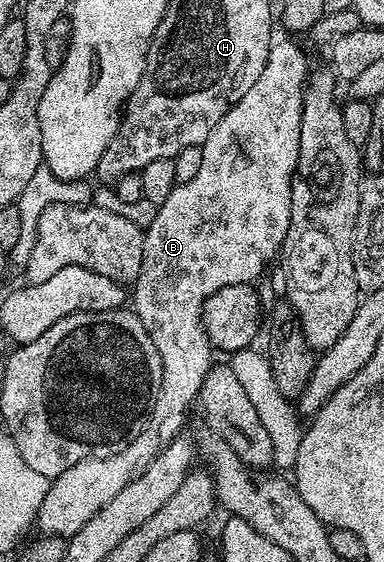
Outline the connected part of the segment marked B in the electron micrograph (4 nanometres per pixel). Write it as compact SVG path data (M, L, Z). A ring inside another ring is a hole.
M274 41L267 56L267 64L255 84L211 128L207 140L199 147L201 163L199 172L186 182L178 182L177 186L163 200L155 212L155 220L144 229L143 264L139 268L139 276L131 286L131 309L143 320L143 328L147 328L147 336L151 336L151 344L155 344L155 352L159 352L161 361L161 387L159 396L155 396L155 404L150 410L147 421L141 431L132 438L119 452L106 458L88 458L63 472L49 483L47 496L43 496L43 504L37 513L36 529L50 538L72 538L99 508L111 504L131 480L143 476L147 472L147 464L167 448L174 438L182 433L181 425L185 422L185 413L194 409L198 401L200 386L207 377L210 367L215 362L215 351L209 345L207 332L201 323L203 304L207 296L219 292L219 288L227 288L231 284L256 283L256 278L269 266L269 261L280 255L285 244L287 228L291 220L291 188L293 173L297 171L299 160L299 128L303 120L303 96L305 83L311 73L309 58L293 42Z

